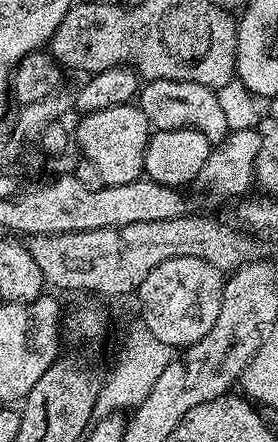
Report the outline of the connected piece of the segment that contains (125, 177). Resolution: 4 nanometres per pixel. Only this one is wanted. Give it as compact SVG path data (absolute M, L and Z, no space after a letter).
M138 104L105 107L105 111L84 113L78 119L79 126L73 129L74 144L79 144L79 149L83 152L80 153L82 160L97 167L104 185L133 183L144 176L147 140L151 138L153 130L143 112L139 110Z

